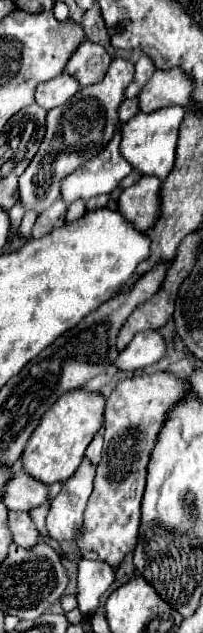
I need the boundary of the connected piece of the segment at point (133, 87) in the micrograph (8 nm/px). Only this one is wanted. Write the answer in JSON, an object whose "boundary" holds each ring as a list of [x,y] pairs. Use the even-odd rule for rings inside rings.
{"boundary":[[[141,55],[139,57],[139,61],[135,63],[135,79],[133,79],[133,83],[125,89],[125,97],[129,99],[129,97],[137,97],[139,95],[139,91],[143,89],[143,85],[145,85],[145,81],[149,81],[149,77],[155,73],[155,63],[151,61],[151,57],[147,57],[147,55]]]}

